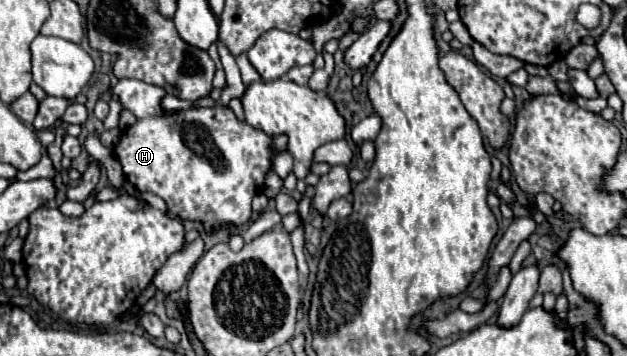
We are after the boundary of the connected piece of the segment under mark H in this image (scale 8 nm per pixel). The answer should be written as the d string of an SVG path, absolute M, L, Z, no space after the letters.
M120 79L118 85L112 89L112 93L118 95L122 107L136 117L136 123L122 133L120 143L114 147L114 153L122 163L126 179L138 191L150 191L162 197L172 215L190 221L202 221L206 227L216 227L224 223L242 225L250 219L252 215L250 201L262 189L264 175L272 167L272 145L276 145L280 151L286 149L286 137L274 139L250 127L248 123L238 121L230 107L216 105L216 107L188 109L166 115L166 111L160 105L164 99L164 89L148 85L138 79Z

